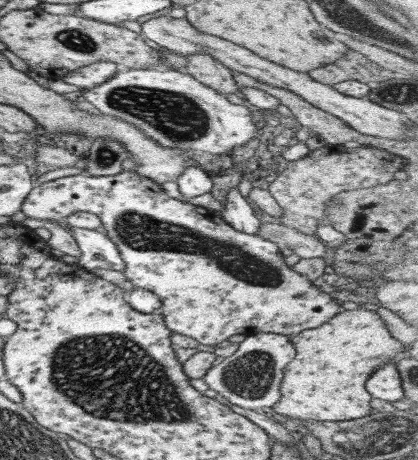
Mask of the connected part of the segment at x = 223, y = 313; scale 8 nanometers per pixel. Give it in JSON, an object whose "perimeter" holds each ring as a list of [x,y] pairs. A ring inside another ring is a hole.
{"perimeter":[[[119,172],[115,175],[93,177],[87,173],[57,178],[52,181],[40,183],[32,186],[29,193],[25,196],[21,210],[27,219],[40,219],[41,221],[61,221],[61,219],[77,212],[86,212],[99,218],[101,225],[106,231],[106,236],[115,244],[119,257],[123,260],[124,268],[122,273],[126,280],[129,280],[135,288],[145,289],[153,292],[160,301],[158,312],[161,314],[164,324],[171,333],[179,333],[179,335],[187,335],[191,339],[195,339],[201,345],[216,345],[217,343],[231,337],[231,335],[248,336],[254,333],[276,333],[290,337],[296,333],[306,329],[319,327],[325,323],[330,317],[339,313],[343,308],[331,299],[326,289],[322,290],[319,286],[310,282],[306,277],[295,273],[295,270],[289,268],[283,262],[283,256],[279,253],[280,248],[276,243],[267,241],[255,234],[241,233],[235,231],[230,225],[222,220],[219,213],[211,211],[211,209],[203,209],[203,207],[194,207],[189,203],[181,202],[177,199],[169,198],[163,190],[154,181],[140,176],[135,172]]]}

